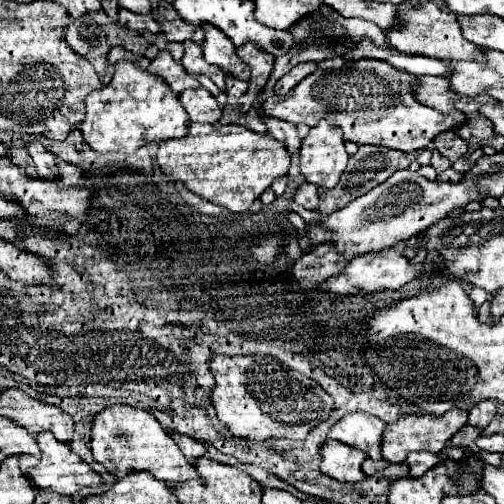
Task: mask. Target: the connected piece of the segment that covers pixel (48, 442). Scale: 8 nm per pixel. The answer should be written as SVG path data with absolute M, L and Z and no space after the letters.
M40 432L36 434L36 442L42 450L42 456L30 456L30 454L22 454L18 456L20 460L20 470L22 474L40 490L50 490L50 492L58 492L58 494L74 494L80 488L86 486L98 486L102 484L102 478L78 456L70 450L70 446L66 442L58 442L54 438L54 434L50 432Z

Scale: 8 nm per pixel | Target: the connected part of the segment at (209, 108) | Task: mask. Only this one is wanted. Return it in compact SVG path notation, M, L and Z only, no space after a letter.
M188 90L186 94L180 94L180 102L190 116L189 132L178 140L164 140L156 154L160 168L166 174L172 174L170 178L174 182L180 180L194 194L226 206L230 212L246 212L278 176L288 172L290 154L286 146L270 134L258 134L242 124L224 124L214 136L208 136L222 117L216 98L208 90Z

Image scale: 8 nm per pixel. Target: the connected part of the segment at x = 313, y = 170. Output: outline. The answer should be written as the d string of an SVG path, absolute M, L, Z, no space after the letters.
M320 120L310 128L300 148L300 172L316 186L334 188L348 164L348 152L344 150L344 138L340 128Z

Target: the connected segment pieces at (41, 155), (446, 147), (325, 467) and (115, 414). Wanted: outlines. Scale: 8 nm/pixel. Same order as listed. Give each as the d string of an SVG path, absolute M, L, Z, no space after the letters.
M26 142L24 144L28 154L32 156L34 160L34 166L36 166L36 172L40 178L56 178L58 176L58 168L54 164L54 156L52 152L48 152L40 142Z
M448 130L448 132L440 132L434 140L432 140L432 146L442 154L446 156L448 160L456 162L458 158L462 158L466 154L466 140L462 140L456 132Z
M328 440L322 446L320 470L338 482L360 482L366 478L362 472L362 462L366 458L366 452L358 448L350 448L338 440Z
M116 404L98 412L92 422L90 450L94 460L100 462L116 478L126 476L126 472L130 470L146 470L162 482L186 482L198 478L194 464L184 458L176 442L158 424L158 420L154 420L150 412L134 406Z

